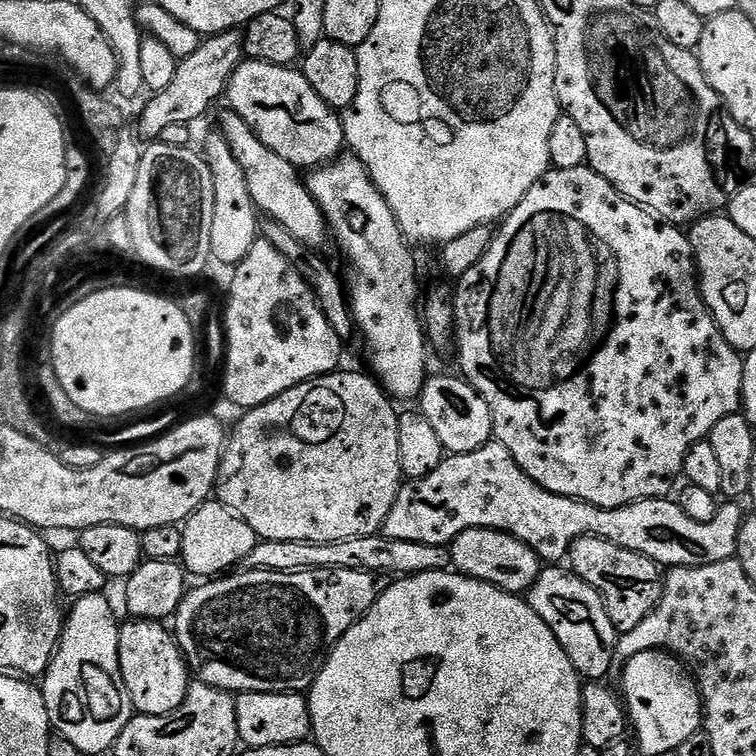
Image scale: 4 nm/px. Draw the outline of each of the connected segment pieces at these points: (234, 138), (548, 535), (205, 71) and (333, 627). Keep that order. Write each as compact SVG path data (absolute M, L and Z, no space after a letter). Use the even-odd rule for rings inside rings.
M231 110L225 113L218 128L246 176L247 189L257 209L267 219L280 223L305 247L320 250L330 240L328 222L324 219L318 202L310 194L301 169L286 162L286 158L278 158L278 154L274 154L270 146L258 139L256 131L238 113Z
M489 442L473 452L445 455L438 470L426 474L426 478L421 480L408 480L401 487L394 506L390 506L390 514L386 514L382 535L398 542L426 542L448 546L454 538L458 538L458 534L466 530L493 528L526 542L526 546L530 546L530 550L534 550L534 554L538 554L544 562L563 561L570 546L579 536L597 536L626 550L641 552L655 564L671 570L710 566L714 562L733 559L738 546L740 527L744 525L746 519L746 512L743 512L740 506L736 502L721 503L718 514L714 514L710 522L694 522L694 518L689 518L686 510L682 510L679 503L672 498L639 500L621 508L599 508L587 504L584 500L559 496L546 490L538 482L534 482L534 478L526 475L522 466L518 466L518 462L514 462L506 446L499 442Z
M243 31L220 32L216 36L207 37L200 43L198 50L190 54L190 58L177 63L170 86L155 93L151 97L152 101L141 110L139 135L145 141L156 142L159 141L162 130L171 125L195 125L195 120L202 119L211 110L212 103L227 93L234 70L245 59Z
M327 566L315 570L273 570L270 568L236 570L219 578L208 578L197 583L200 584L197 588L189 587L185 591L174 617L176 644L184 653L184 659L188 661L188 667L194 673L195 679L201 684L209 684L215 688L221 688L223 692L233 694L241 692L298 692L304 694L311 689L318 674L323 670L324 663L328 660L328 653L331 652L333 646L343 638L346 630L350 630L350 626L357 624L374 606L377 596L382 591L381 585L376 585L376 580L378 576L375 572Z

